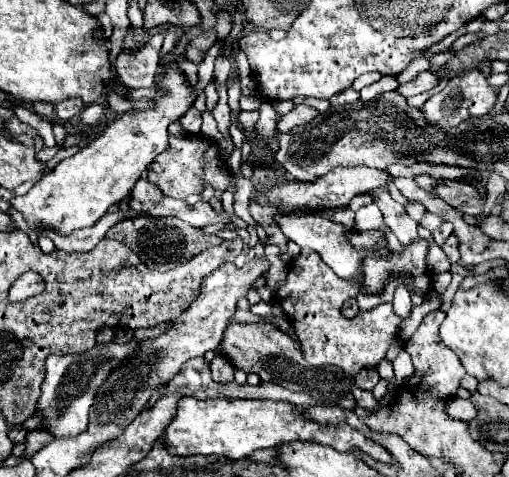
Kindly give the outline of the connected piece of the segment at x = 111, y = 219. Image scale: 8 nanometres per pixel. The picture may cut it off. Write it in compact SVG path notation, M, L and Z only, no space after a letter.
M114 212L114 214L106 214L102 216L102 220L98 220L98 224L94 224L94 228L86 228L86 230L78 230L78 232L72 232L70 236L58 236L56 232L46 232L48 238L52 238L52 242L56 244L58 250L64 250L64 252L90 252L104 236L106 232L120 220L124 218L130 218L138 212Z

